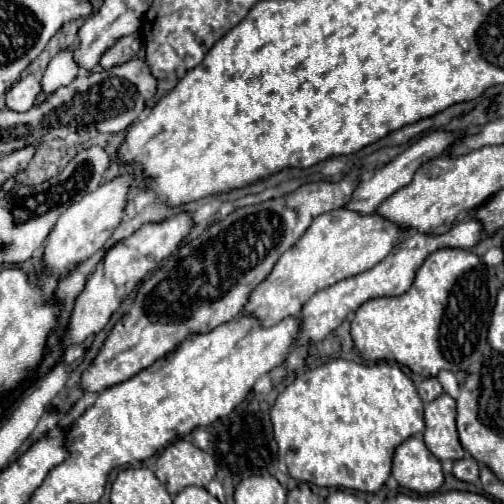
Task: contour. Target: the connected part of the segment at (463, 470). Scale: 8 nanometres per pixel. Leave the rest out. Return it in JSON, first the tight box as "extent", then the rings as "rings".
{"extent":[452,456,478,482],"rings":[[[472,456],[456,460],[452,474],[462,482],[476,482],[478,480],[478,462]]]}

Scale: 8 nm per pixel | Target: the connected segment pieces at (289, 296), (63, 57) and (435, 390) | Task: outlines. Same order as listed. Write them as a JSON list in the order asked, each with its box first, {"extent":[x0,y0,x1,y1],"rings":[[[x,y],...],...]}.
[{"extent":[242,208,402,328],"rings":[[[344,208],[326,212],[318,216],[300,236],[300,240],[280,256],[268,278],[250,292],[242,314],[260,320],[264,328],[278,324],[288,316],[298,316],[302,306],[318,290],[330,288],[340,280],[358,276],[378,264],[384,256],[390,254],[400,236],[402,232],[378,214],[360,216]]]},{"extent":[34,44,80,106],"rings":[[[76,44],[68,46],[68,48],[64,50],[64,54],[56,54],[56,56],[50,60],[48,68],[44,70],[44,74],[42,74],[42,78],[40,78],[42,90],[40,90],[40,94],[36,96],[34,106],[40,106],[44,100],[48,100],[48,96],[50,96],[52,92],[56,92],[56,88],[68,86],[68,84],[78,76],[80,66],[78,66],[76,60],[74,60],[74,52],[76,52]]]},{"extent":[418,378,442,402],"rings":[[[426,378],[418,386],[418,394],[420,394],[420,398],[424,402],[432,402],[432,400],[436,400],[436,396],[442,394],[442,386],[440,386],[440,382],[436,378]]]}]

